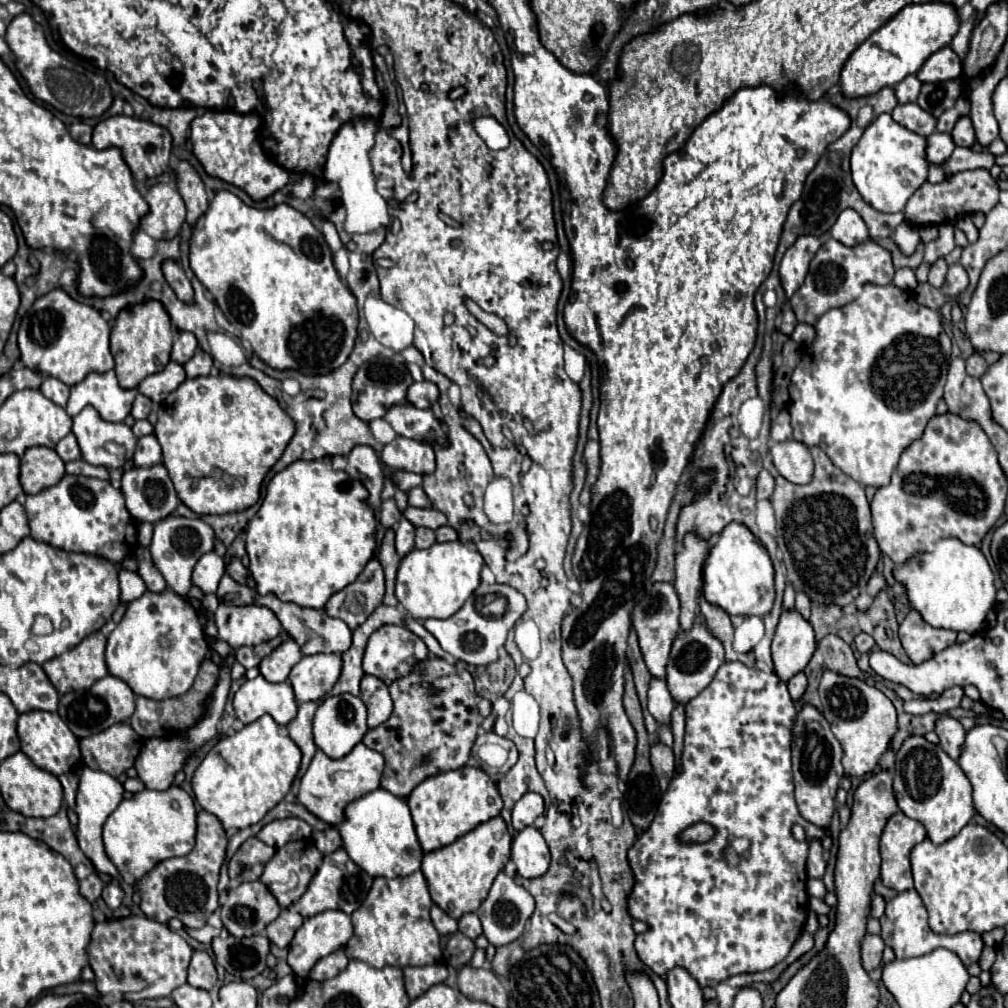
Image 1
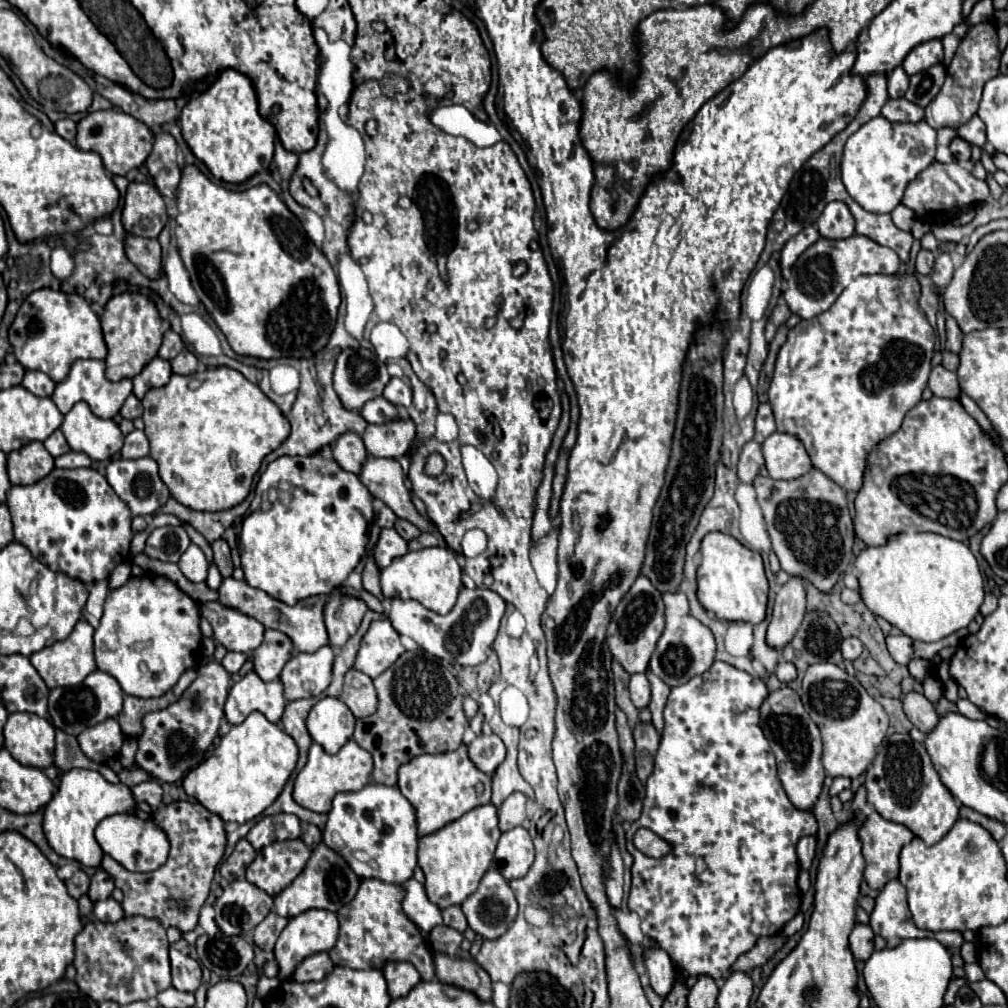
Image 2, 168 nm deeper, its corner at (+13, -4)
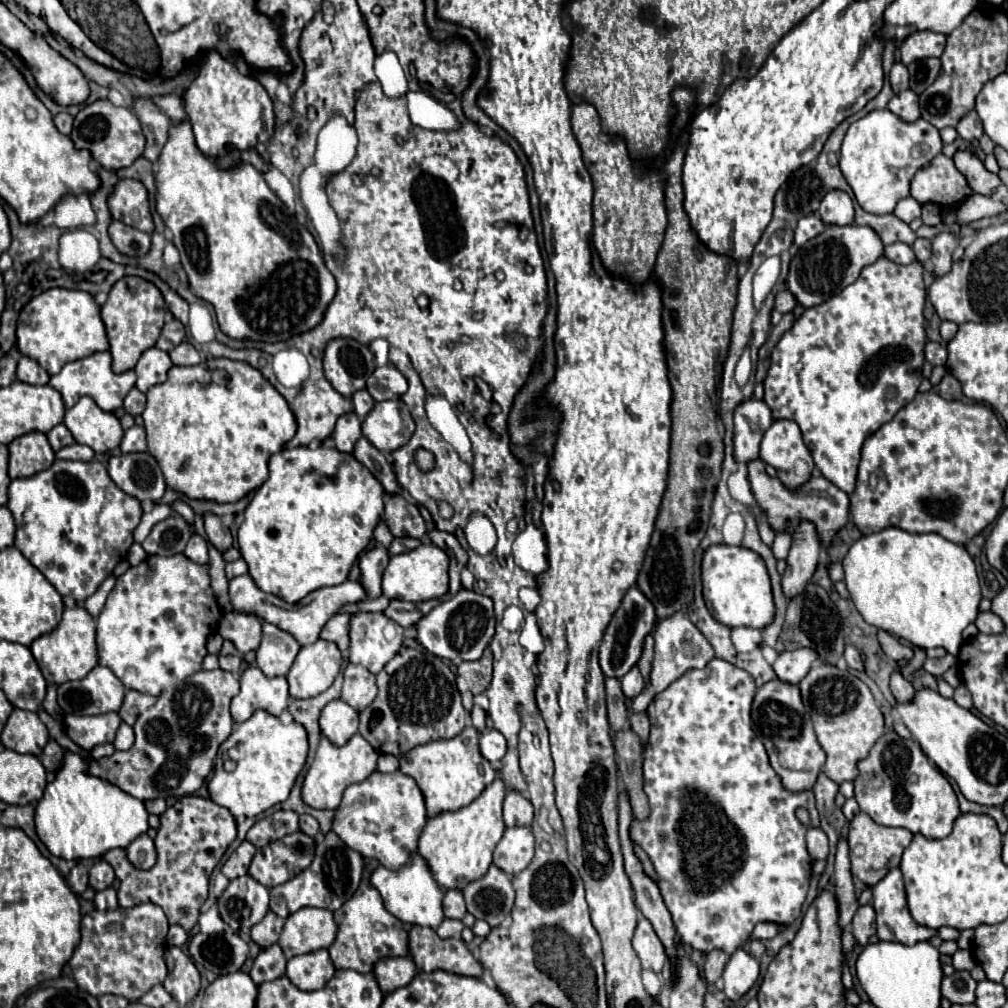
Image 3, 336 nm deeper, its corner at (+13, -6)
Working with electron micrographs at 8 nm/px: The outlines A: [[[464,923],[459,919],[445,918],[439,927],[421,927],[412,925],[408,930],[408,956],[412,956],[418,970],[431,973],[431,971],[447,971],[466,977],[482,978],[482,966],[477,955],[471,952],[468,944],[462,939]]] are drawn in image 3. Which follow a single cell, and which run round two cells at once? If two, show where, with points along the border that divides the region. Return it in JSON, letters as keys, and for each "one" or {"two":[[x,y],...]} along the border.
{"A":{"two":[[436,930],[443,938],[448,936],[461,937]]}}

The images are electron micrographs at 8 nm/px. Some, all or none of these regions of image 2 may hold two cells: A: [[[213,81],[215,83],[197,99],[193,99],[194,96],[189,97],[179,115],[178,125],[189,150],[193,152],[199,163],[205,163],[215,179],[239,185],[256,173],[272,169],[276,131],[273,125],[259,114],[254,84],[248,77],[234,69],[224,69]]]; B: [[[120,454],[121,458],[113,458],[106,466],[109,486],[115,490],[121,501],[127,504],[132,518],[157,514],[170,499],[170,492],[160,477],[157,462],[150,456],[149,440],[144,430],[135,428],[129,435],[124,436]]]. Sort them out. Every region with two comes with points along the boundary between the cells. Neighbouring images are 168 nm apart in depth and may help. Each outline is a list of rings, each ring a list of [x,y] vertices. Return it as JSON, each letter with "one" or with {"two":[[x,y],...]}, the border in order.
{"A":"one","B":{"two":[[149,456],[131,459],[121,458]]}}

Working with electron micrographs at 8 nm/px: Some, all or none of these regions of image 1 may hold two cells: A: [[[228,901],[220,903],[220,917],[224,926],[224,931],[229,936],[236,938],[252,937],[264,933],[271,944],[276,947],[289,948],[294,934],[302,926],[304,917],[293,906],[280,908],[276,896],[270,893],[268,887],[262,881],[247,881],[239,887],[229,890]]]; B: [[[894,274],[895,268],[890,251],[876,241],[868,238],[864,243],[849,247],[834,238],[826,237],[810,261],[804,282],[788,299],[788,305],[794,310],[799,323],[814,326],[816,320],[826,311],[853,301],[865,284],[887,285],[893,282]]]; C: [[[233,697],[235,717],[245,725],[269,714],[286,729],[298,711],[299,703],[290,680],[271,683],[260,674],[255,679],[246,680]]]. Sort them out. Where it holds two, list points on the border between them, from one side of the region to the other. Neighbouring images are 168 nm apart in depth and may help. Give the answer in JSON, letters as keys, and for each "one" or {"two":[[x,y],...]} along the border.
{"A":{"two":[[281,908],[277,916],[264,929],[264,932]]},"B":"one","C":"one"}

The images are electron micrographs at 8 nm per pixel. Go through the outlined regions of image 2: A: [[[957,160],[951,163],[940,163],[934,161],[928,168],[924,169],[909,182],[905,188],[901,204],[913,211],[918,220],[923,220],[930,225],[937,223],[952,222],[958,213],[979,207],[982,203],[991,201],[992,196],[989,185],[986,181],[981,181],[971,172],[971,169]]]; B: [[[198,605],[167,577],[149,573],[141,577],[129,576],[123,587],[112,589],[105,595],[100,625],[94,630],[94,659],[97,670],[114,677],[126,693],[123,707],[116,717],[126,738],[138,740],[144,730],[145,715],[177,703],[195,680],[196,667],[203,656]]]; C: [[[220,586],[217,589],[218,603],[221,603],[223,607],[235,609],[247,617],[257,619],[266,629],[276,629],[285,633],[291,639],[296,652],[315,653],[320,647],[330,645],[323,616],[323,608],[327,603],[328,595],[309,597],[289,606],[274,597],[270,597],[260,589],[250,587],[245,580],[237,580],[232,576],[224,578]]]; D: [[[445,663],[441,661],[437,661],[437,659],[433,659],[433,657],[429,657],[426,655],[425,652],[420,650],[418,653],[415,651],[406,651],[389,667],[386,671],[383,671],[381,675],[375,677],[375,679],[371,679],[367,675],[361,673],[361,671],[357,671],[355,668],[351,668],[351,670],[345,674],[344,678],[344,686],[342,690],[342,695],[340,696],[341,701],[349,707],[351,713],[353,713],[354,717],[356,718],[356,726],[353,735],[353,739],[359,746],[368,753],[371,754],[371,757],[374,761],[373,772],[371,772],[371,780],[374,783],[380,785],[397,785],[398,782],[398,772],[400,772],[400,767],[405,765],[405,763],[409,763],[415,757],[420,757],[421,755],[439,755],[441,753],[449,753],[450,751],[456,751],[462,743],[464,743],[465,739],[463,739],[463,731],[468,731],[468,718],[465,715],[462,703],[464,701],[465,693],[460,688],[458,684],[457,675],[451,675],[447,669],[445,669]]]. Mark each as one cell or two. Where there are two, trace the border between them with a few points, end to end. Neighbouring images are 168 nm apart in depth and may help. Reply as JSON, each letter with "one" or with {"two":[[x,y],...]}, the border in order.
{"A":"one","B":{"two":[[195,668],[188,668],[171,688],[159,696],[141,698],[131,694],[126,695]]},"C":"one","D":{"two":[[372,679],[376,692],[377,706],[371,714],[356,720]]}}

